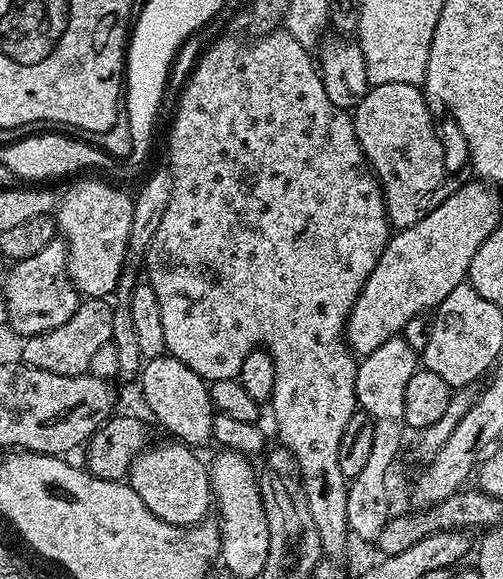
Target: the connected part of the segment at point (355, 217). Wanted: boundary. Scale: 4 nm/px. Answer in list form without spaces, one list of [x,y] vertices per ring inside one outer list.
[[[275,29],[279,30],[257,39],[256,42],[242,42],[239,38],[225,38],[226,36],[215,38],[202,51],[204,54],[200,56],[195,71],[188,76],[187,83],[179,94],[179,103],[175,106],[171,139],[167,142],[167,154],[171,157],[169,173],[173,179],[171,195],[161,216],[161,224],[157,224],[157,232],[147,245],[145,280],[151,285],[153,292],[157,292],[157,300],[161,304],[166,353],[181,360],[181,364],[193,368],[193,372],[197,372],[197,376],[201,376],[208,383],[216,382],[218,378],[238,378],[241,364],[245,364],[245,356],[249,356],[249,352],[260,348],[269,352],[275,373],[273,396],[269,403],[271,414],[275,417],[275,430],[283,441],[280,442],[282,449],[288,450],[295,460],[297,477],[303,483],[305,500],[309,504],[309,516],[313,516],[313,524],[321,536],[323,553],[328,559],[339,560],[347,550],[347,538],[349,539],[349,480],[341,472],[339,453],[341,436],[345,436],[345,424],[349,424],[349,420],[357,413],[355,381],[359,371],[356,355],[348,346],[345,337],[347,317],[351,314],[361,288],[365,288],[365,280],[369,280],[369,272],[377,268],[377,260],[381,260],[381,252],[385,252],[393,227],[387,221],[387,206],[383,202],[383,189],[379,186],[379,179],[375,177],[357,140],[354,117],[333,104],[333,100],[329,100],[323,75],[319,73],[318,65],[314,61],[311,63],[312,51],[297,44],[297,40],[293,40],[293,36],[289,36],[286,29]]]

